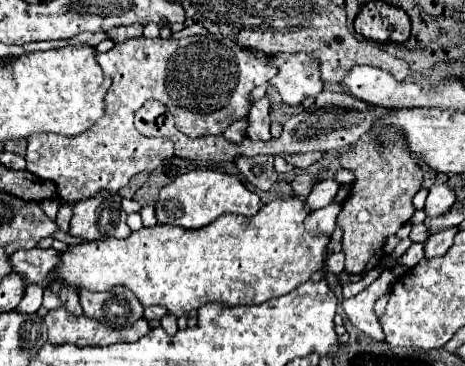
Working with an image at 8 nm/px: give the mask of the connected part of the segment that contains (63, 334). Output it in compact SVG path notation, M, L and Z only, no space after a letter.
M64 307L48 311L44 321L48 325L48 341L54 345L74 343L78 347L86 347L116 341L138 341L142 335L146 335L146 331L150 331L146 319L138 319L138 323L126 329L110 329L104 323L86 319L84 315L74 317Z

